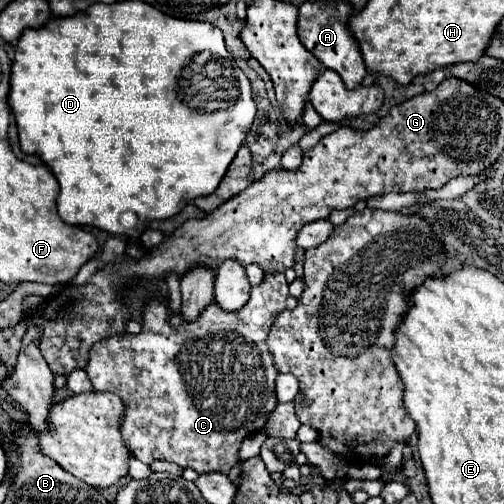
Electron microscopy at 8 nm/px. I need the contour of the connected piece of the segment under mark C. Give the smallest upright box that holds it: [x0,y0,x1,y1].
[85,273,289,473]

